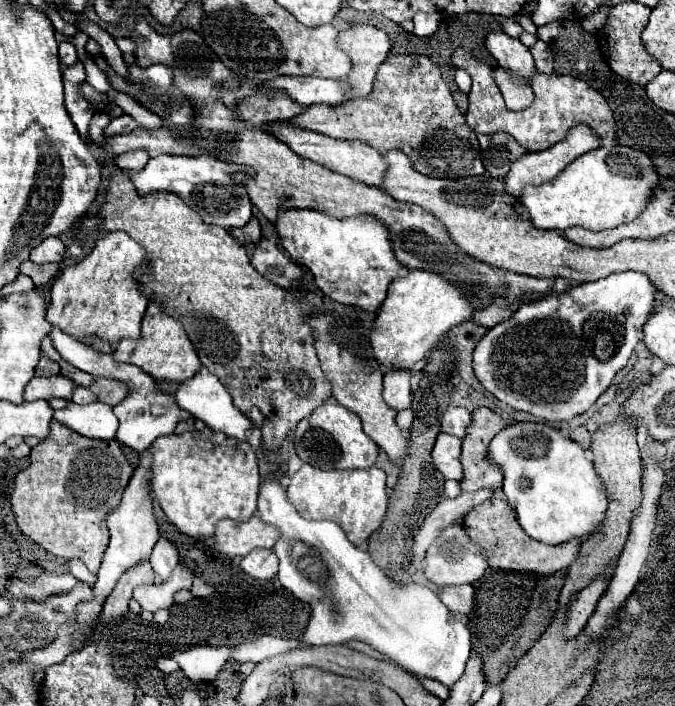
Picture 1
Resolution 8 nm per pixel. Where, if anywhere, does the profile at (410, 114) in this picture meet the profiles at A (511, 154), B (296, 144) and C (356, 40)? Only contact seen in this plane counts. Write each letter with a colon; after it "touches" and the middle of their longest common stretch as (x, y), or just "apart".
A: touches (480, 154)
B: touches (335, 137)
C: touches (372, 84)

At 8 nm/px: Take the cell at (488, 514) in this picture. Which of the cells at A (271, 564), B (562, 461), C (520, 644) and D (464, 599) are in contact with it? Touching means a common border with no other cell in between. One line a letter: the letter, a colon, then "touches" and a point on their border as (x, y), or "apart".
A: apart
B: touches (530, 535)
C: touches (530, 571)
D: apart

